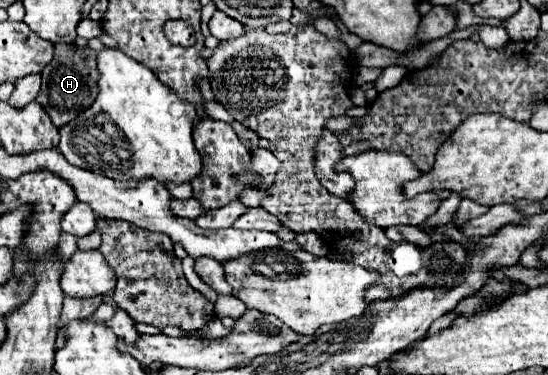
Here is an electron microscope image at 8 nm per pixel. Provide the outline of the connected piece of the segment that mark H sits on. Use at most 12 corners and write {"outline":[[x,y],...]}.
{"outline":[[59,43],[37,103],[55,127],[97,99],[97,51]]}

